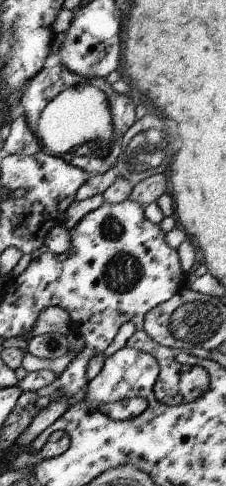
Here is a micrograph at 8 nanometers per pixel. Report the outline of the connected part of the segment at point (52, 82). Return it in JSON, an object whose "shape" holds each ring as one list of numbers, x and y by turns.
{"shape":[[59,61,48,63,41,72,26,83,20,97,24,116,29,127,36,135,41,149,51,156,62,156,65,161,86,170,90,175,97,175,113,169,118,158,122,137,127,129,136,122,135,106,125,94,117,94,105,78,84,78,71,73]]}

